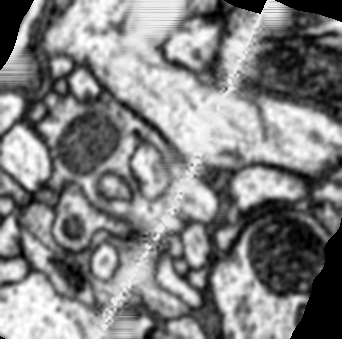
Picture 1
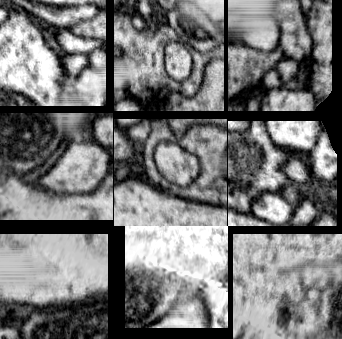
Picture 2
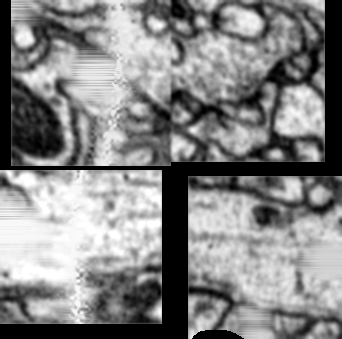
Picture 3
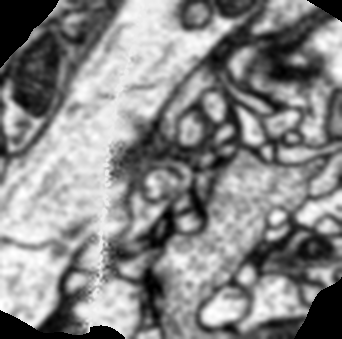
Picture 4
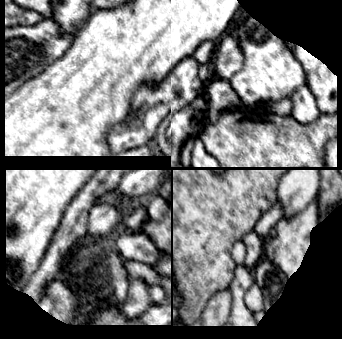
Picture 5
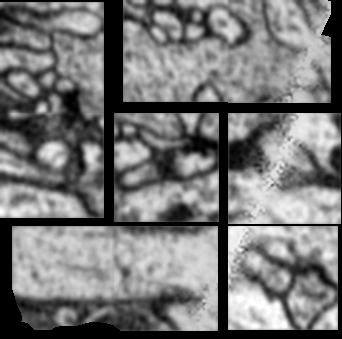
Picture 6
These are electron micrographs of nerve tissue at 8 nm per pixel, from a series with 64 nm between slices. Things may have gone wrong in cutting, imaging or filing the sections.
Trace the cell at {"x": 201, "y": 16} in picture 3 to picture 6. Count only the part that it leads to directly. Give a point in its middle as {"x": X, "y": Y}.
{"x": 193, "y": 31}

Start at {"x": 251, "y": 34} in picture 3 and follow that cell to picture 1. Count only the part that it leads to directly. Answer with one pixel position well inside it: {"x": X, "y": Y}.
{"x": 6, "y": 238}

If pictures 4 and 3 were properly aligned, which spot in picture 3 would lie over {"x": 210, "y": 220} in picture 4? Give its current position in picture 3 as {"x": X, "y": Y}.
{"x": 177, "y": 85}

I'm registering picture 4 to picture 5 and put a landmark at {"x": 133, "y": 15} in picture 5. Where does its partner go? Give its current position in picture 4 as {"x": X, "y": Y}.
{"x": 23, "y": 202}

